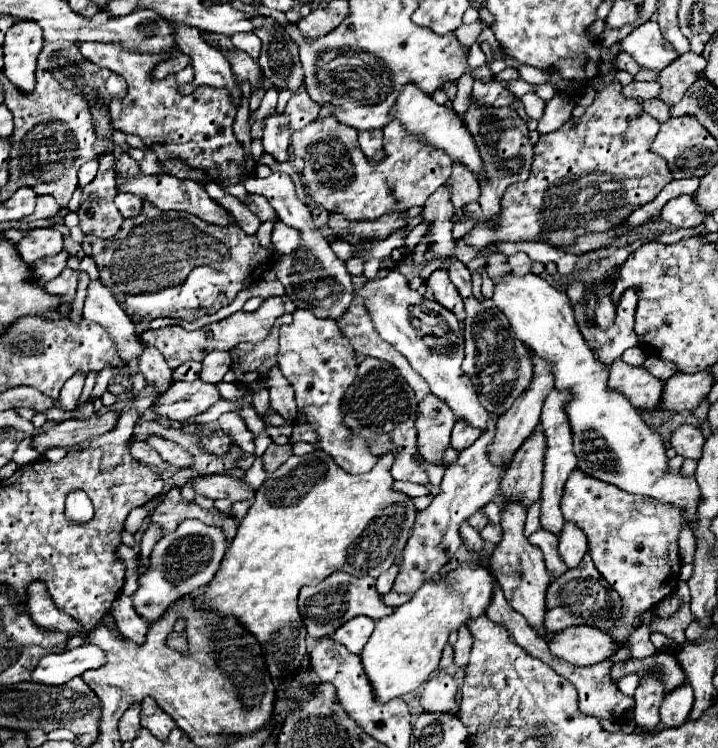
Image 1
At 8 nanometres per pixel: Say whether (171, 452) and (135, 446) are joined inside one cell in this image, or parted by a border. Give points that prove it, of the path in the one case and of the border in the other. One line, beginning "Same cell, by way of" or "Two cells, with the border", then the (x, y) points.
Two cells, with the border (146, 441), (147, 445), (150, 445), (153, 449), (156, 449), (157, 453), (160, 454), (160, 456), (170, 465)

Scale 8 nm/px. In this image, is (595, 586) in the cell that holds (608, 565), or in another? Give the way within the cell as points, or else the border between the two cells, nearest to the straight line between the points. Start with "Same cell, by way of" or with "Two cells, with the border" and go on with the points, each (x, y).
Two cells, with the border (587, 553), (592, 557), (594, 566), (605, 578), (605, 581), (608, 581), (608, 584), (621, 596), (621, 611), (618, 612), (618, 619)

